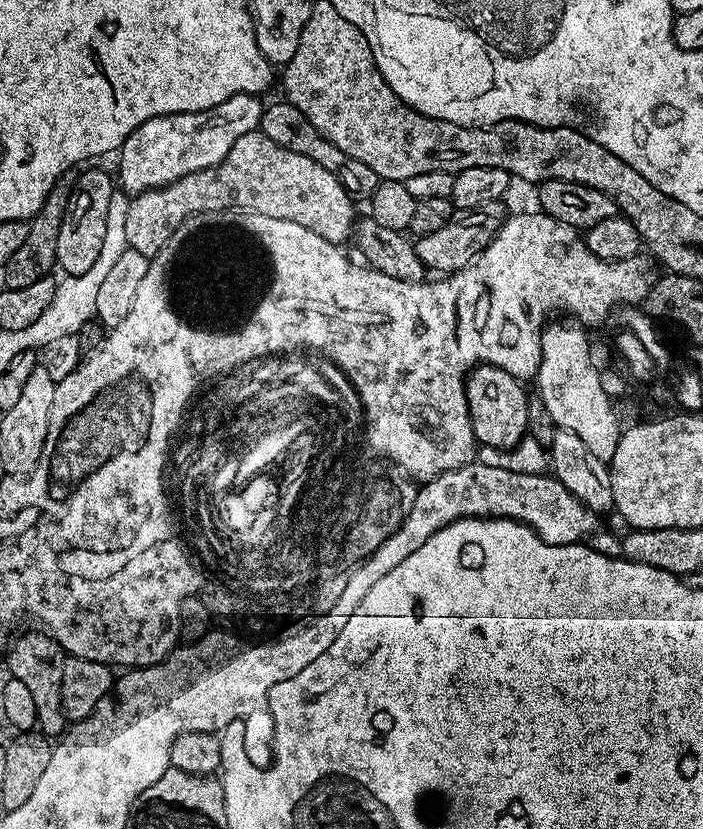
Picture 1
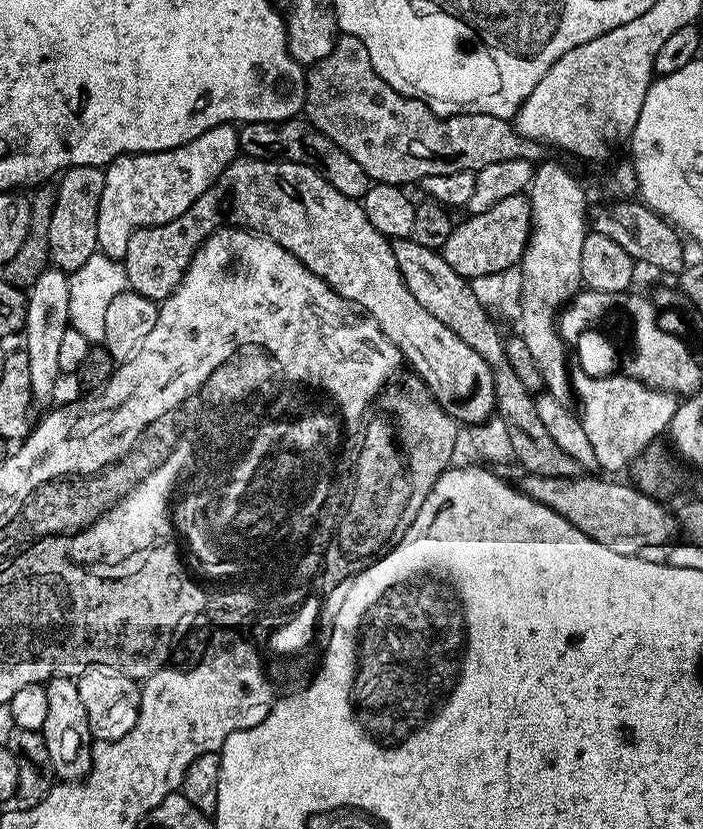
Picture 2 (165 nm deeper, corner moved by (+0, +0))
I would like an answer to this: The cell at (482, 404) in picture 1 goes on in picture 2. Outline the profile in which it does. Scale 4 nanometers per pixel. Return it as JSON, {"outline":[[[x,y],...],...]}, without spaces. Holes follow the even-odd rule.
{"outline":[[[241,155],[230,166],[226,166],[226,170],[222,170],[220,177],[193,202],[186,214],[165,224],[155,224],[152,228],[132,230],[122,261],[128,275],[128,288],[151,300],[163,302],[180,285],[192,256],[204,239],[225,226],[239,226],[264,233],[290,250],[294,258],[301,260],[312,273],[325,280],[346,302],[361,304],[365,308],[363,311],[382,330],[382,334],[390,338],[394,346],[398,346],[401,357],[407,363],[408,360],[412,363],[411,371],[432,391],[432,397],[440,403],[442,410],[446,410],[448,416],[454,417],[461,425],[475,426],[483,424],[495,413],[494,373],[486,358],[482,358],[478,350],[470,350],[470,346],[466,346],[466,342],[462,342],[454,330],[442,326],[442,322],[438,322],[438,318],[428,313],[416,301],[414,294],[406,290],[398,262],[394,262],[392,241],[370,226],[363,203],[346,198],[346,194],[338,194],[338,190],[334,190],[334,186],[330,186],[322,174],[310,170],[310,166]]]}

